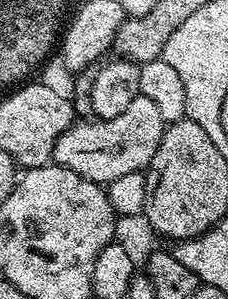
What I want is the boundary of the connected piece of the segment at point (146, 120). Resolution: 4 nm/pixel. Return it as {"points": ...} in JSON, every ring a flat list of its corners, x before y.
{"points":[[142,94,131,100,131,105,120,116,88,121,74,121,63,136,59,136,52,161,81,178,102,184,119,180,119,176,127,176,127,172,144,171,155,156,167,125,155,103]]}

